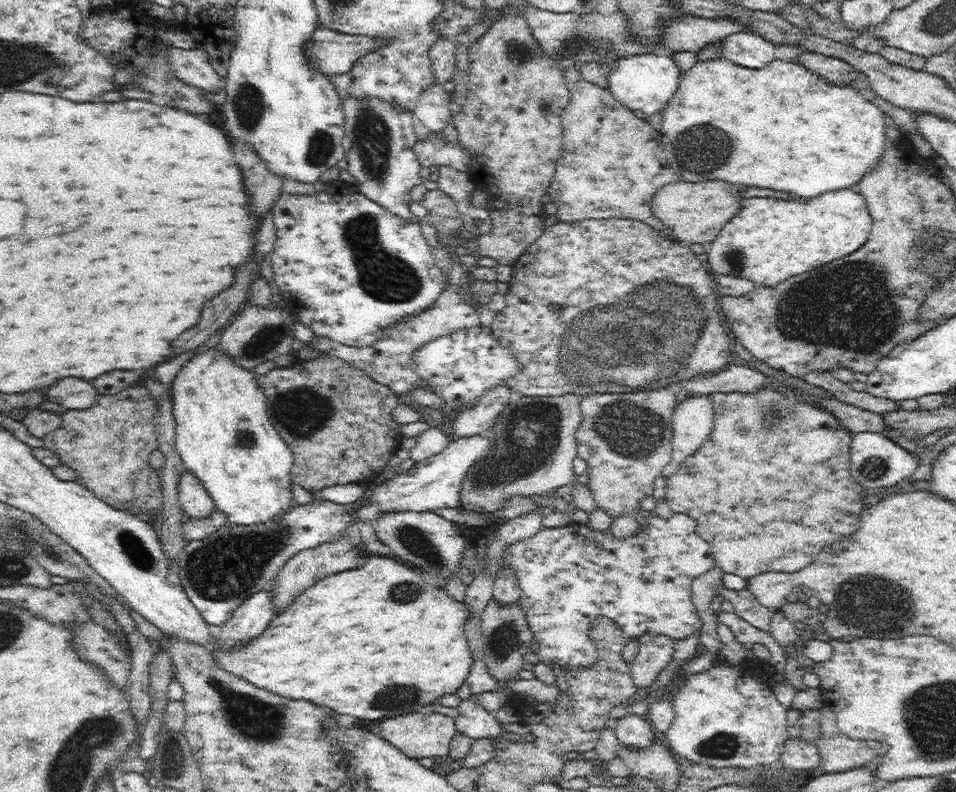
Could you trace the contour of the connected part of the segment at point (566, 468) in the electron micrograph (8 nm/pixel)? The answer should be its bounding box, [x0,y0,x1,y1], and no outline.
[460,394,597,514]

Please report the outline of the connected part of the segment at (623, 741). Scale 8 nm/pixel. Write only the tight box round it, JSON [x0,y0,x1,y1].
[615,714,655,750]

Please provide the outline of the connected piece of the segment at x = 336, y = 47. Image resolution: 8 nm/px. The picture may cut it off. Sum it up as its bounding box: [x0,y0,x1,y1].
[303,25,383,77]

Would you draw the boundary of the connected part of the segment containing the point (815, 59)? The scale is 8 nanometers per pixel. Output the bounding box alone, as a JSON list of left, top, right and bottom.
[796,52,860,87]

